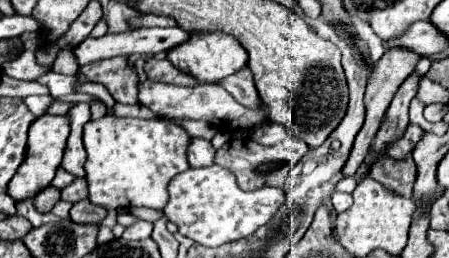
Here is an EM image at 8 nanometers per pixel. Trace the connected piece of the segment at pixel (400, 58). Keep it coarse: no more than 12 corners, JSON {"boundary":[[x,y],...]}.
{"boundary":[[389,49],[369,73],[365,125],[343,173],[363,163],[395,91],[419,55]]}

